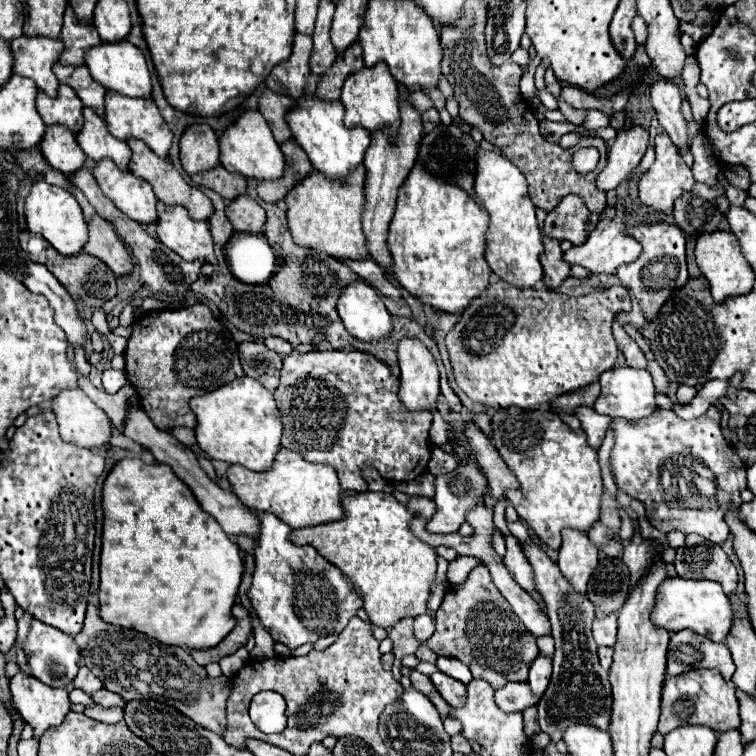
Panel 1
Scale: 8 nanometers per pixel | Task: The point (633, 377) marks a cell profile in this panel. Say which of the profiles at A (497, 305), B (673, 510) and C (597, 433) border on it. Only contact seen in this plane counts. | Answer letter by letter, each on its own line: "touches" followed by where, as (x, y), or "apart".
A: touches (606, 370)
B: touches (635, 421)
C: touches (602, 413)

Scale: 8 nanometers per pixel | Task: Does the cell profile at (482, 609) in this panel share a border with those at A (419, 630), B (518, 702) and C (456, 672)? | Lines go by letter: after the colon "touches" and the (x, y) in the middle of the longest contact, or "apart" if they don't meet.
A: touches (434, 628)
B: touches (510, 682)
C: touches (459, 660)

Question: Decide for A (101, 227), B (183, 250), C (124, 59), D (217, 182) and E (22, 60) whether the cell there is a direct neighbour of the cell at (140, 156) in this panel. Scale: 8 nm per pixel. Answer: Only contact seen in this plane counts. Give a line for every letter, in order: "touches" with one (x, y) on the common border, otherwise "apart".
A: apart
B: touches (184, 207)
C: apart
D: touches (196, 186)
E: apart

